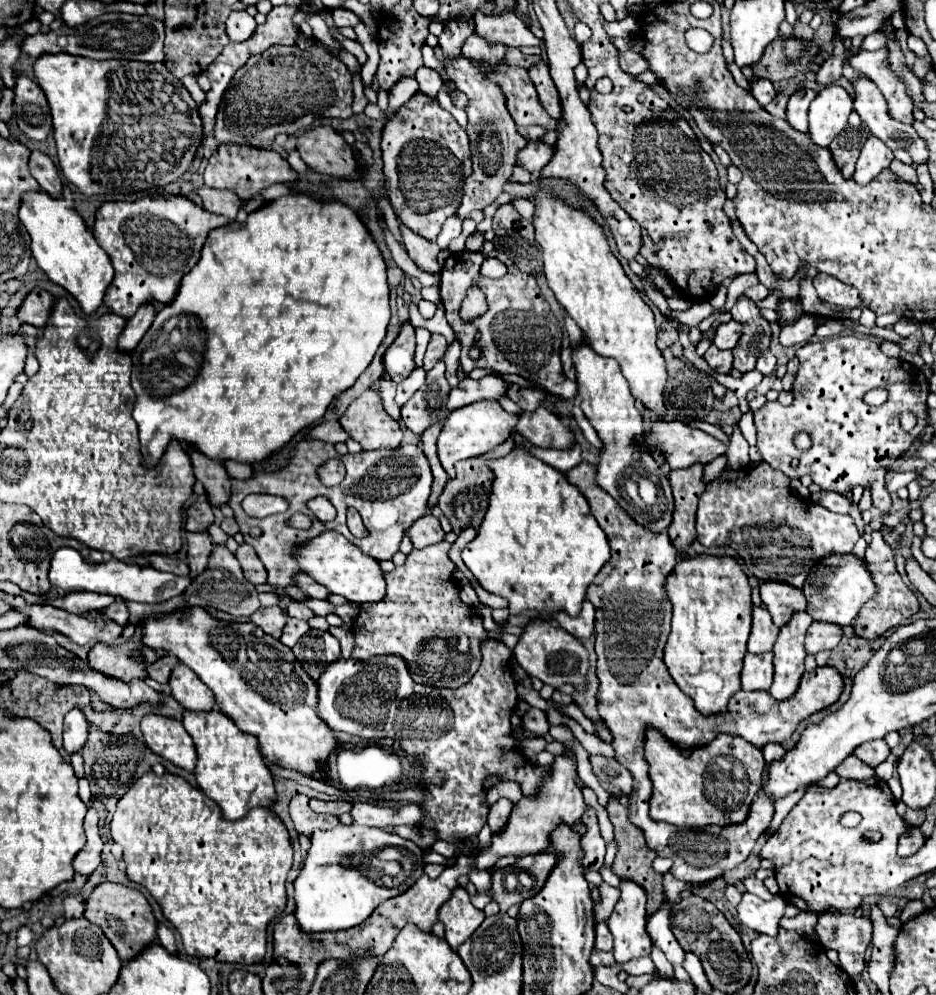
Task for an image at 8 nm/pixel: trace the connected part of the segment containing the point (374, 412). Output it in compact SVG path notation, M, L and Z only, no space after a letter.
M373 388L365 390L349 404L341 416L341 426L363 446L363 450L397 448L403 438L399 422L383 410L381 396Z

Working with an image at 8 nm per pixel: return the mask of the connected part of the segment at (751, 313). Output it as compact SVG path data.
M741 296L737 300L737 304L731 308L731 314L737 322L741 320L741 324L743 324L743 336L737 344L737 348L733 350L733 356L735 356L733 366L741 374L745 374L755 368L757 356L769 348L769 338L771 338L769 322L759 316L757 306L745 296Z

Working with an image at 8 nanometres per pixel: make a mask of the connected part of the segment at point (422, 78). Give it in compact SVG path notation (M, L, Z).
M421 66L421 68L417 70L415 78L417 78L419 86L421 86L421 92L423 92L423 94L429 94L429 98L433 98L433 100L435 100L435 98L437 98L437 92L439 92L439 88L443 86L443 80L441 80L441 76L439 76L435 70Z

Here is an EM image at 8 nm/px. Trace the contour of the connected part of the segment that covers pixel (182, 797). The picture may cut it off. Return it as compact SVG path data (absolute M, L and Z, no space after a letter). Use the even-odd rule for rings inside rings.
M147 772L119 800L115 816L111 820L111 838L113 838L113 842L123 846L123 860L127 864L127 878L135 884L145 886L151 892L151 896L159 902L165 918L179 930L179 934L183 938L185 952L189 956L193 956L193 958L213 958L217 962L245 962L245 964L255 964L255 962L263 960L265 946L267 946L267 940L265 940L267 938L267 924L277 914L281 914L285 904L287 904L285 878L287 878L287 872L291 870L291 864L293 864L293 848L291 848L291 842L289 842L289 832L287 832L285 824L279 818L273 816L271 810L253 808L247 814L247 820L229 822L229 820L223 820L219 806L211 798L207 798L201 790L187 784L183 778L177 778L173 774L165 774L163 778L157 778L153 772Z

